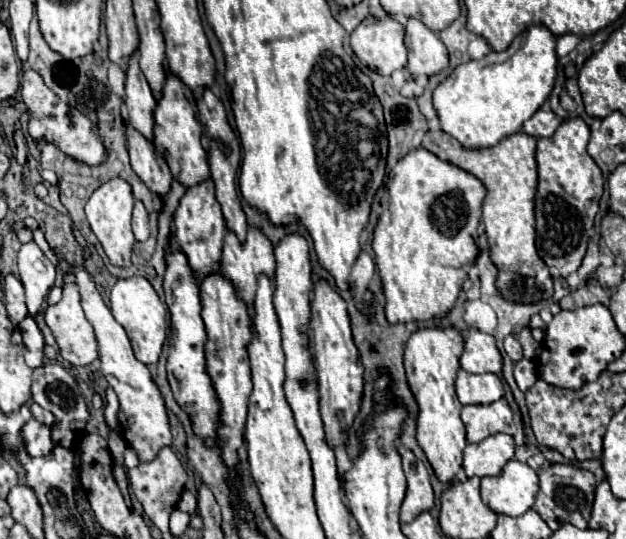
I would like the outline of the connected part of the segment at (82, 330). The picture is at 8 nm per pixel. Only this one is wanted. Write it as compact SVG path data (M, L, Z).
M72 269L64 275L64 293L62 293L62 299L56 303L56 305L50 305L44 313L46 317L46 325L52 329L54 337L56 337L56 343L60 347L60 355L72 363L74 367L80 367L80 365L90 365L96 357L98 357L98 345L96 345L96 337L94 337L94 329L90 325L90 321L86 319L84 311L82 311L82 305L80 305L80 293L78 293L78 285L76 285L76 279L74 279L74 273Z

